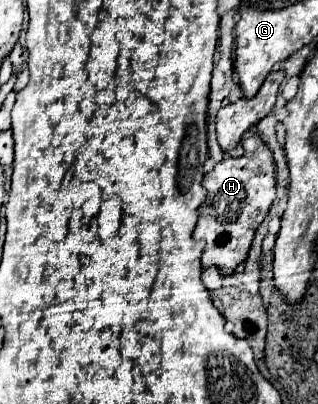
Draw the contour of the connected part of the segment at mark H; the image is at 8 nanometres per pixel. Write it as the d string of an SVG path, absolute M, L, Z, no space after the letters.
M249 131L243 135L245 155L239 159L223 159L203 177L207 201L199 207L199 221L193 237L207 243L203 251L203 267L217 267L221 275L231 275L245 263L257 227L265 219L275 199L275 163L267 145Z

